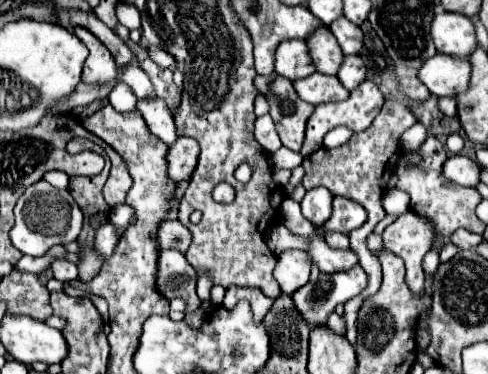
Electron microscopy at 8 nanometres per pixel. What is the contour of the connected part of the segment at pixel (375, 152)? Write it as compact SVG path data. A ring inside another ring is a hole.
M386 100L384 102L384 108L382 112L378 114L378 118L370 124L370 128L366 128L364 132L360 134L354 134L346 144L338 146L338 148L332 148L332 150L316 150L312 152L310 156L304 158L302 166L306 170L304 174L304 188L310 190L310 188L316 188L316 186L326 186L334 196L344 196L344 198L350 198L354 202L358 202L360 206L364 206L364 210L368 212L368 220L366 224L358 230L358 232L350 232L350 246L356 250L358 258L360 258L360 266L364 268L364 272L368 274L368 286L352 300L348 300L344 304L346 308L346 314L344 314L344 320L346 320L346 328L348 328L348 334L346 338L354 344L356 342L356 322L358 322L358 310L362 306L362 302L368 298L368 296L374 296L380 288L380 282L382 282L382 268L380 268L380 260L368 250L366 246L366 238L368 234L374 230L374 226L384 218L384 210L382 210L382 194L386 190L386 184L392 176L392 170L396 166L396 158L402 154L400 146L398 146L398 140L402 136L402 132L406 128L410 128L412 124L416 122L416 116L400 102L392 102L392 100Z

